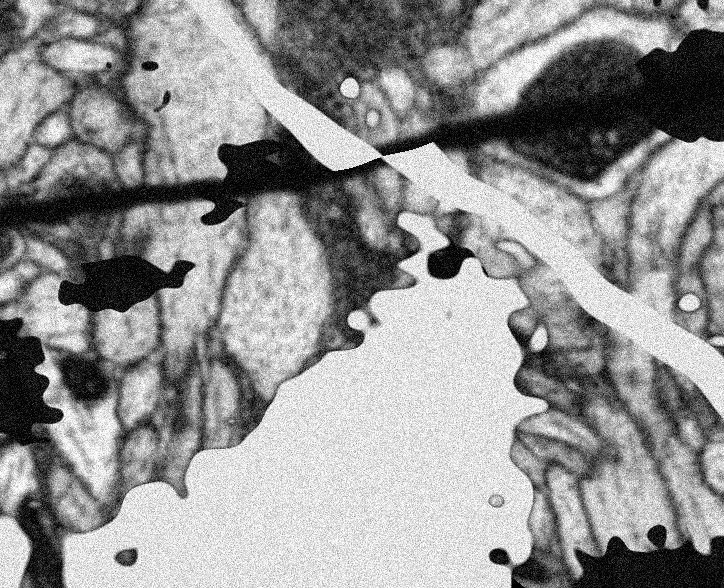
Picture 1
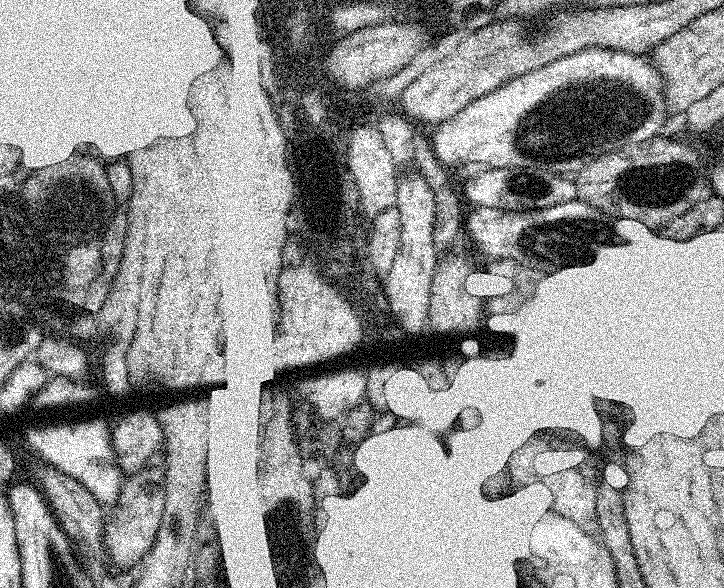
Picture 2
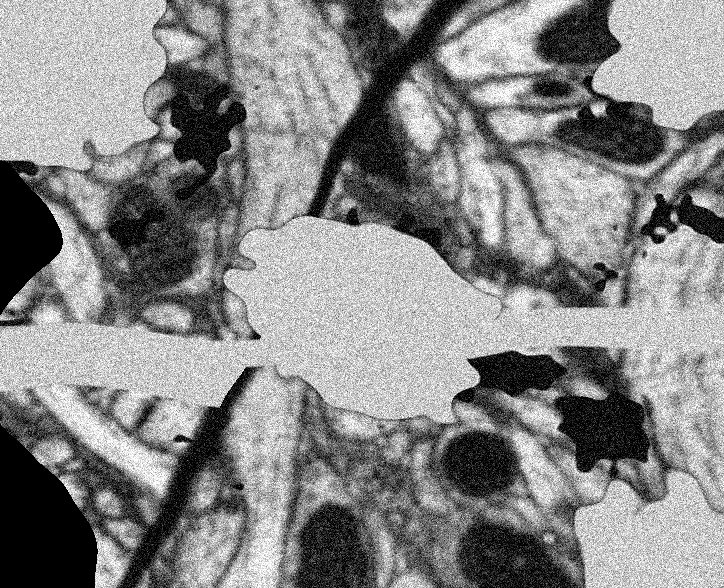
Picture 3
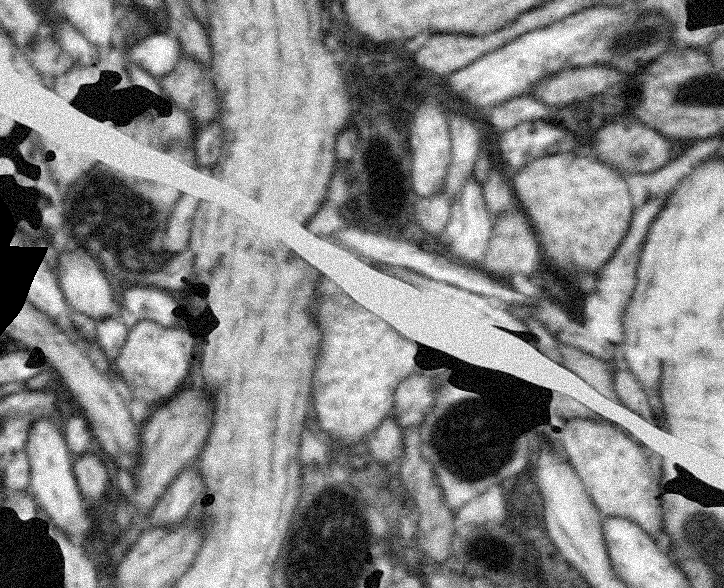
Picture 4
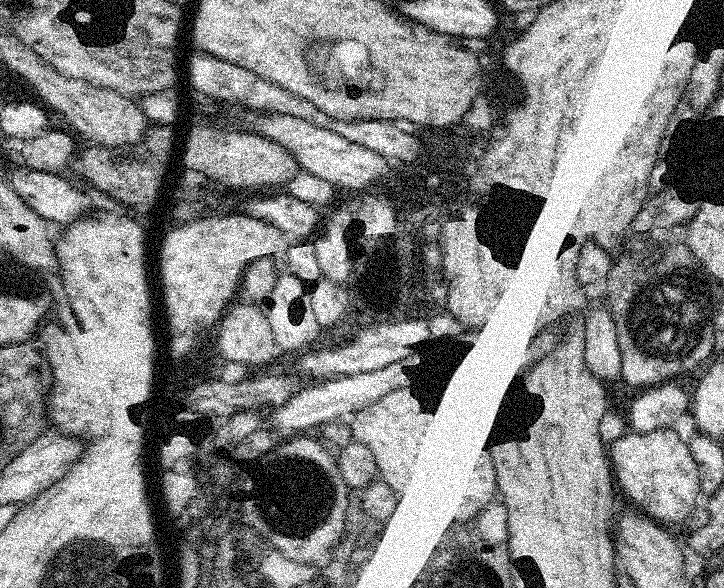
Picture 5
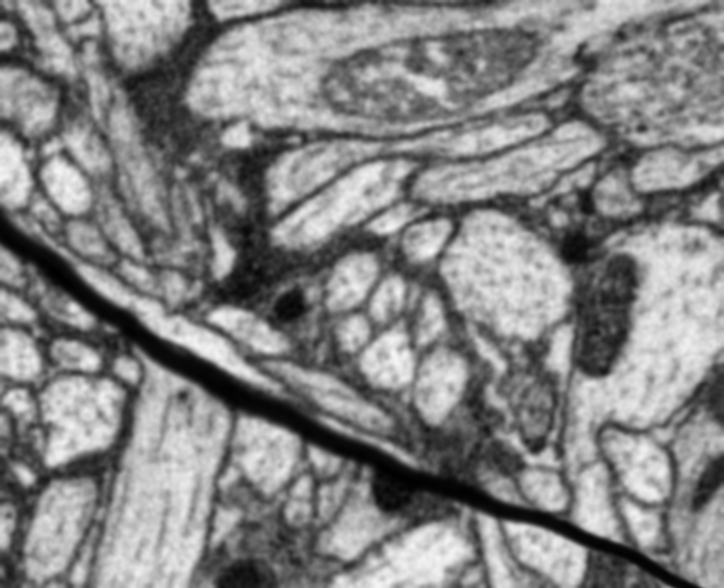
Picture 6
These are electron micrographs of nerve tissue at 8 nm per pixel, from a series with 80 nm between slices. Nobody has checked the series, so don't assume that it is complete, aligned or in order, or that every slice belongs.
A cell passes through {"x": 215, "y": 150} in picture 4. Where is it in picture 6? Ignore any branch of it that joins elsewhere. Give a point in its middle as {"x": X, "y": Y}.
{"x": 138, "y": 276}

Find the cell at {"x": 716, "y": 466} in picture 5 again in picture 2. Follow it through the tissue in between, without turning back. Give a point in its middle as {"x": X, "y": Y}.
{"x": 20, "y": 387}

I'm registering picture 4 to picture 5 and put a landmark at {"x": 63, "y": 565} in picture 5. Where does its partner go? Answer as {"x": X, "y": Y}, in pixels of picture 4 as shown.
{"x": 722, "y": 539}

